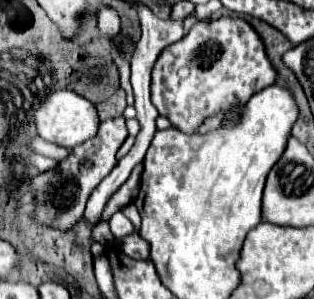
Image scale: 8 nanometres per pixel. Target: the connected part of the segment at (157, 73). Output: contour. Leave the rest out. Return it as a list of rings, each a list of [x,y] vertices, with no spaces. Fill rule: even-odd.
[[[220,18],[210,20],[208,24],[196,22],[188,36],[168,46],[156,60],[152,70],[152,104],[158,108],[162,116],[166,116],[172,122],[174,128],[192,134],[208,116],[220,110],[228,110],[236,102],[248,102],[252,94],[272,86],[274,80],[276,72],[264,52],[264,44],[246,20]]]

